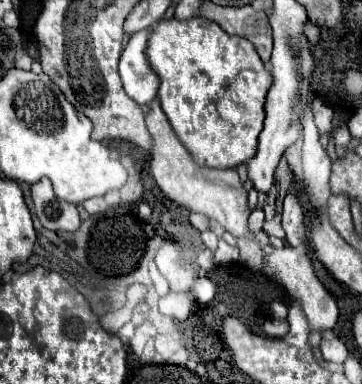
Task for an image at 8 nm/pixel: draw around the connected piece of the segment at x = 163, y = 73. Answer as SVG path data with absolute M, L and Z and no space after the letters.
M172 16L154 24L148 36L146 56L150 68L160 78L158 100L162 110L196 162L212 168L236 168L256 154L258 134L264 122L264 98L272 84L272 76L248 40L226 34L216 22L202 16L190 20L178 20Z

